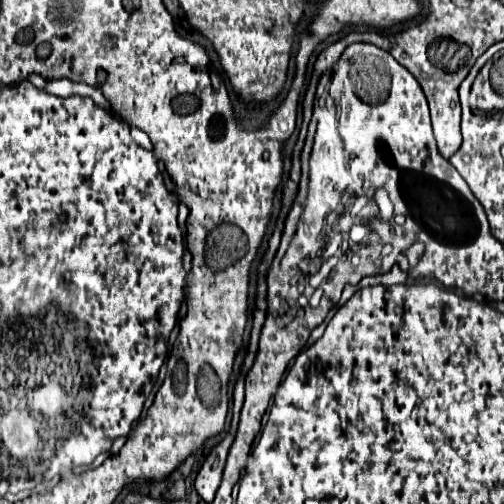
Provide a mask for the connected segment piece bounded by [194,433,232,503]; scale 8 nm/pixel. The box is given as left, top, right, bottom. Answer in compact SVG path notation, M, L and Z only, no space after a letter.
M228 433L204 459L198 475L196 475L196 481L194 481L194 487L198 491L198 495L206 501L206 503L212 503L214 499L214 493L220 485L220 477L222 477L222 469L224 469L224 463L226 463L226 455L228 455L228 449L230 449L230 443L232 443L232 435Z

